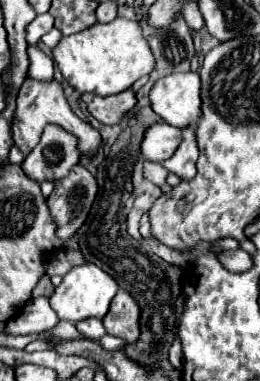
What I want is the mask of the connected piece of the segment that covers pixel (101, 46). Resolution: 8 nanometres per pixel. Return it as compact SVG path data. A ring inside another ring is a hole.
M118 17L108 25L92 25L88 31L80 31L62 41L52 49L54 61L64 79L80 93L114 95L130 89L140 77L150 75L156 67L156 59L150 45L136 21Z

